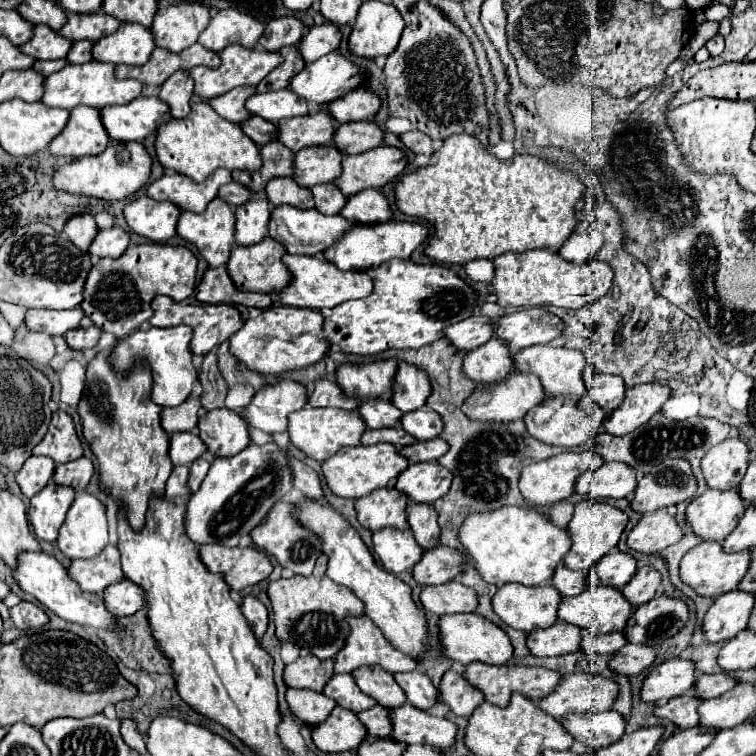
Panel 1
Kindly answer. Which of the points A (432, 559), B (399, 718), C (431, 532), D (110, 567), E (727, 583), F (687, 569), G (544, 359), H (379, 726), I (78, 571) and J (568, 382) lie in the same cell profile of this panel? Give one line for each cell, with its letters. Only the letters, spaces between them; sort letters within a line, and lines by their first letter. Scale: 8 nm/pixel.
A
B
C
D I
E F
G J
H

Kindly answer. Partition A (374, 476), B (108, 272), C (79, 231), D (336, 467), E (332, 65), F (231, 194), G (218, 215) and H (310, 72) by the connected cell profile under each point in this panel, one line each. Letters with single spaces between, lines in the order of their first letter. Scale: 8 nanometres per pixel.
A D
B
C
E H
F
G

